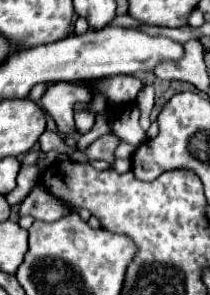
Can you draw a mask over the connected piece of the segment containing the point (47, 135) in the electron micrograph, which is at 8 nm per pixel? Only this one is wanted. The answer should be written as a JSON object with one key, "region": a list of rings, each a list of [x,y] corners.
{"region":[[[45,130],[39,138],[39,144],[41,144],[41,150],[43,152],[49,152],[49,150],[57,150],[59,153],[70,154],[77,150],[77,146],[68,146],[65,144],[65,140],[57,134],[57,132],[49,132]]]}

